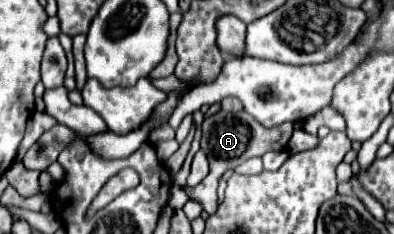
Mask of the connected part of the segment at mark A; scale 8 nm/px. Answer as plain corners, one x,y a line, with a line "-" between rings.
219,111
215,115
205,117
203,121
203,137
201,137
201,151
207,153
209,157
209,165
211,171
209,175
195,187
183,187
183,191
189,195
191,201
201,203
201,207
213,205
213,211
217,209
217,179
233,167
233,163
243,163
251,157
261,157
267,151
283,151
287,147
287,141
293,133
293,125
291,123
283,123
277,127
263,127
259,125
259,121
255,121
247,111
239,111
239,113
227,113
227,111

